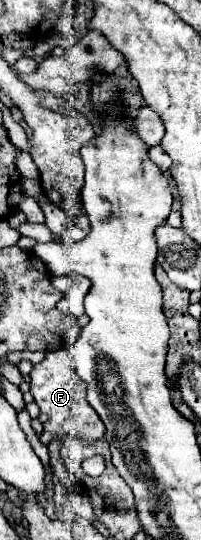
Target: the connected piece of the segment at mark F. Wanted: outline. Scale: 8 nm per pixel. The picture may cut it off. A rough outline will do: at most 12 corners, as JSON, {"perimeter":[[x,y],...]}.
{"perimeter":[[69,348],[33,366],[41,442],[105,436]]}

